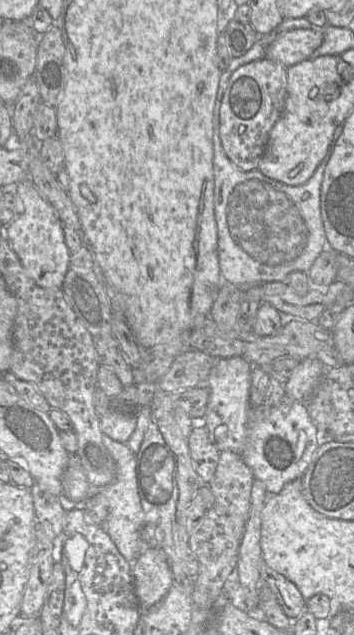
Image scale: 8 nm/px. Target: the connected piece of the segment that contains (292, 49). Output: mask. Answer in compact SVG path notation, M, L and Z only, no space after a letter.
M322 28L293 29L276 34L275 40L267 48L265 58L285 67L308 59L323 42Z

